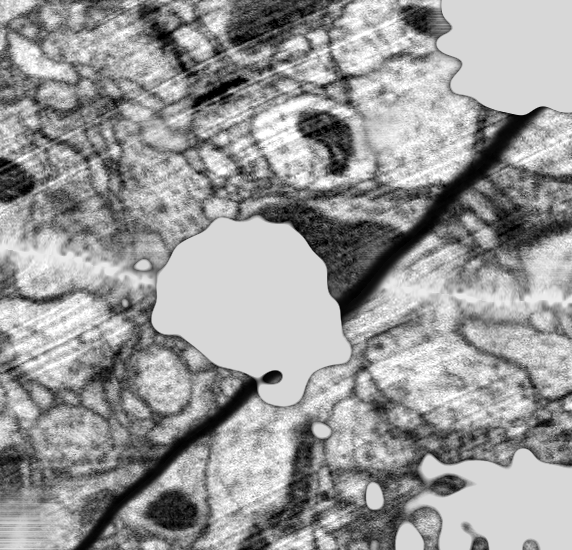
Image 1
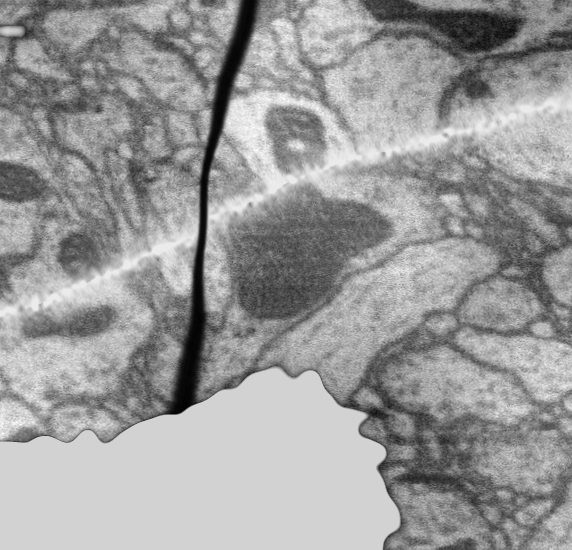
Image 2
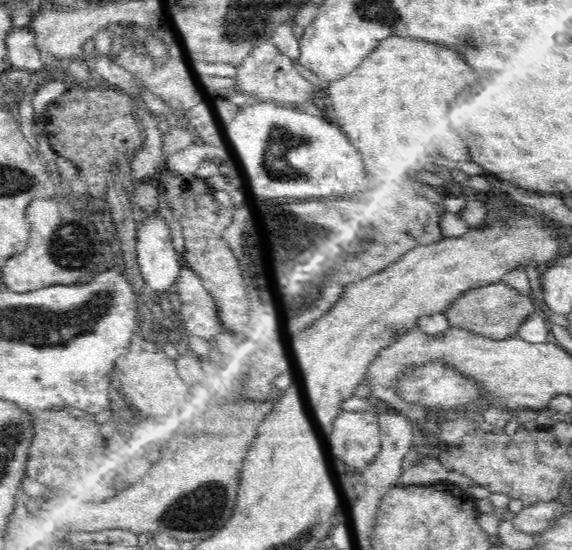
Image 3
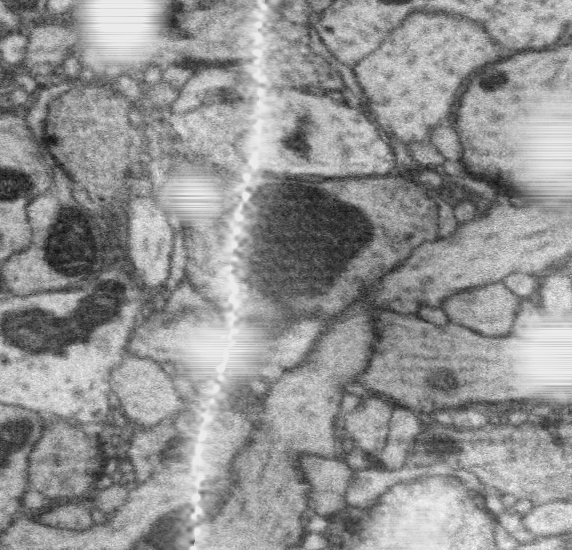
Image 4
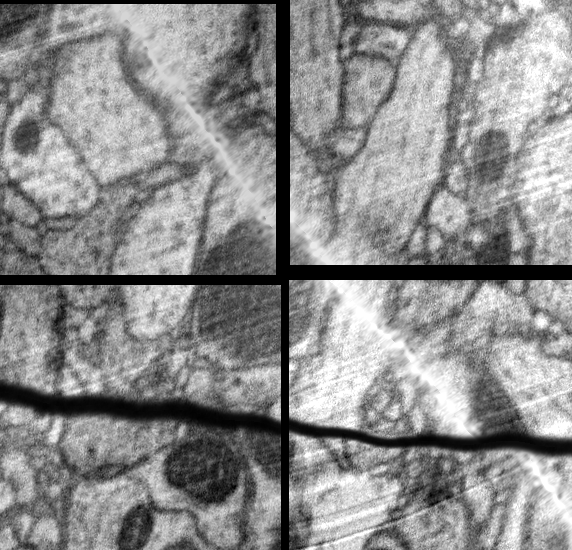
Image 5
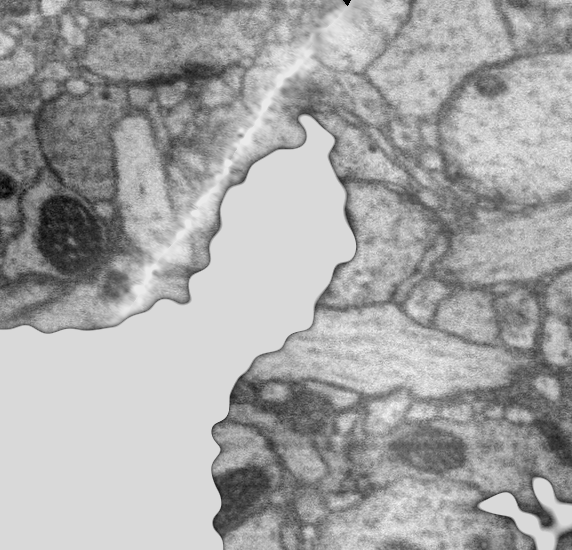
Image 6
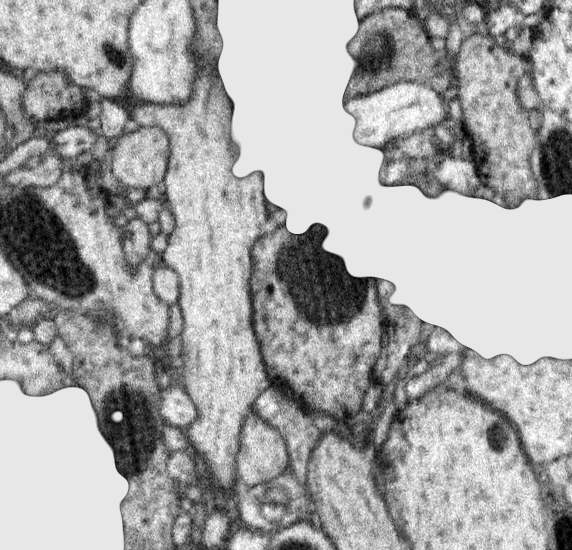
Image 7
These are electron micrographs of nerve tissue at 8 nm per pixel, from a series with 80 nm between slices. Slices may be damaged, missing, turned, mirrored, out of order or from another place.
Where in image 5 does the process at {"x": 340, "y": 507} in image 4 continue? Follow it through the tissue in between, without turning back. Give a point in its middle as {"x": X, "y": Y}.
{"x": 492, "y": 304}

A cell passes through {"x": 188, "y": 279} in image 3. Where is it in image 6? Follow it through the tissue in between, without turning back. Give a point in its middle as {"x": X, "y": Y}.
{"x": 379, "y": 350}

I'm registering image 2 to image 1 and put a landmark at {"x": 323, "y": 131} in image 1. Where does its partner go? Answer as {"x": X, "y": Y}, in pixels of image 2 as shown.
{"x": 297, "y": 121}

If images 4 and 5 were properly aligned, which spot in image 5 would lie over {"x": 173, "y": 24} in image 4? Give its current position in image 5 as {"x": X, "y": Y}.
{"x": 6, "y": 374}

